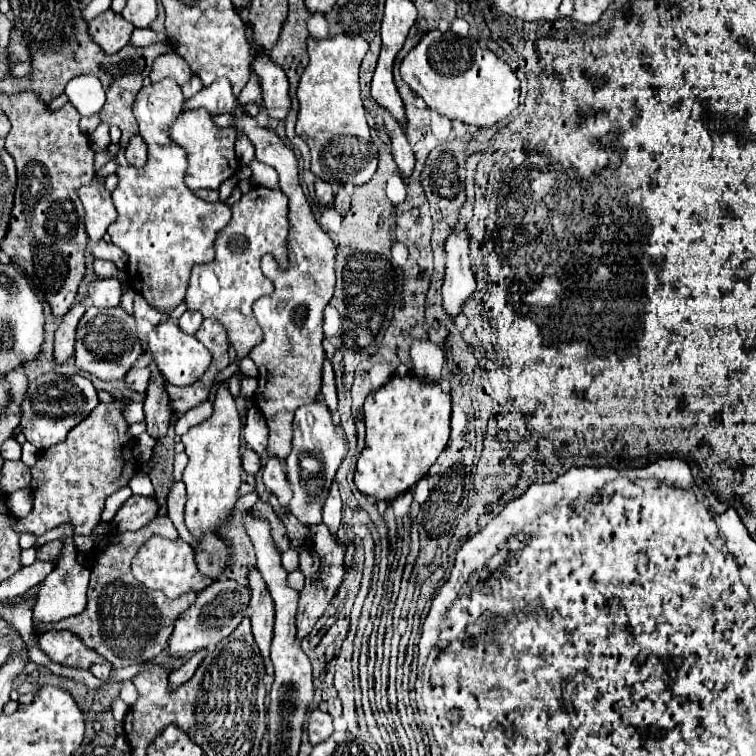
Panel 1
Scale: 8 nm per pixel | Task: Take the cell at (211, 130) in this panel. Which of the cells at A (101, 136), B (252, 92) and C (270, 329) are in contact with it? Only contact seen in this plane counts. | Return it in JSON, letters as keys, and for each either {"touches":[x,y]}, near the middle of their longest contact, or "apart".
{"A":"apart","B":"apart","C":{"touches":[202,108]}}

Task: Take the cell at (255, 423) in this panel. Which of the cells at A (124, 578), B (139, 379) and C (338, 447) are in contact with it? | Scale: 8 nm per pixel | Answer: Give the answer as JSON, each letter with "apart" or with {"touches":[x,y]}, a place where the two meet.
{"A":"apart","B":"apart","C":"apart"}

